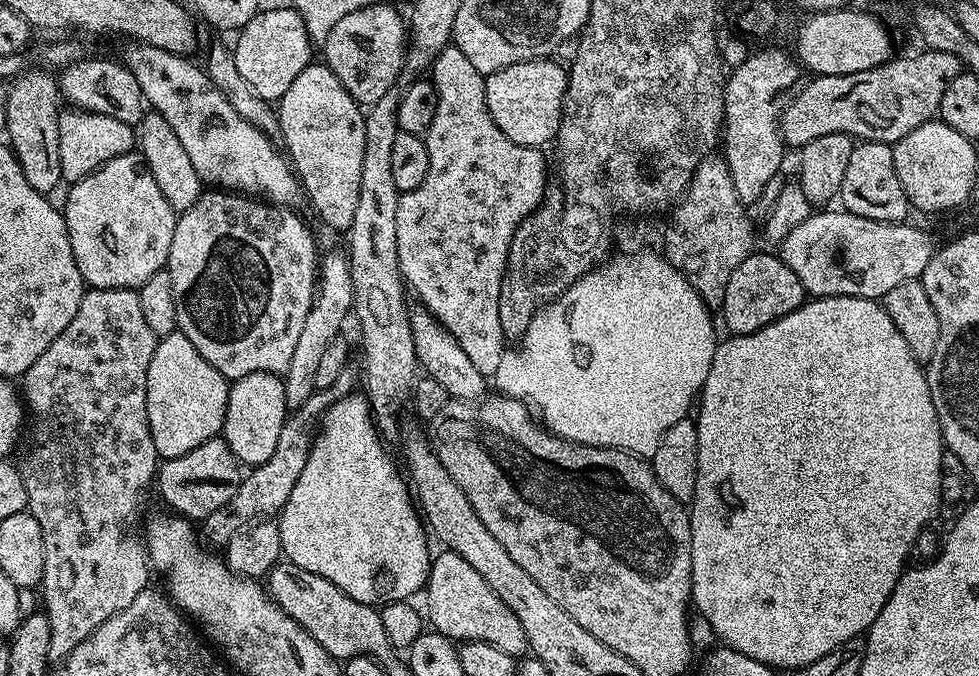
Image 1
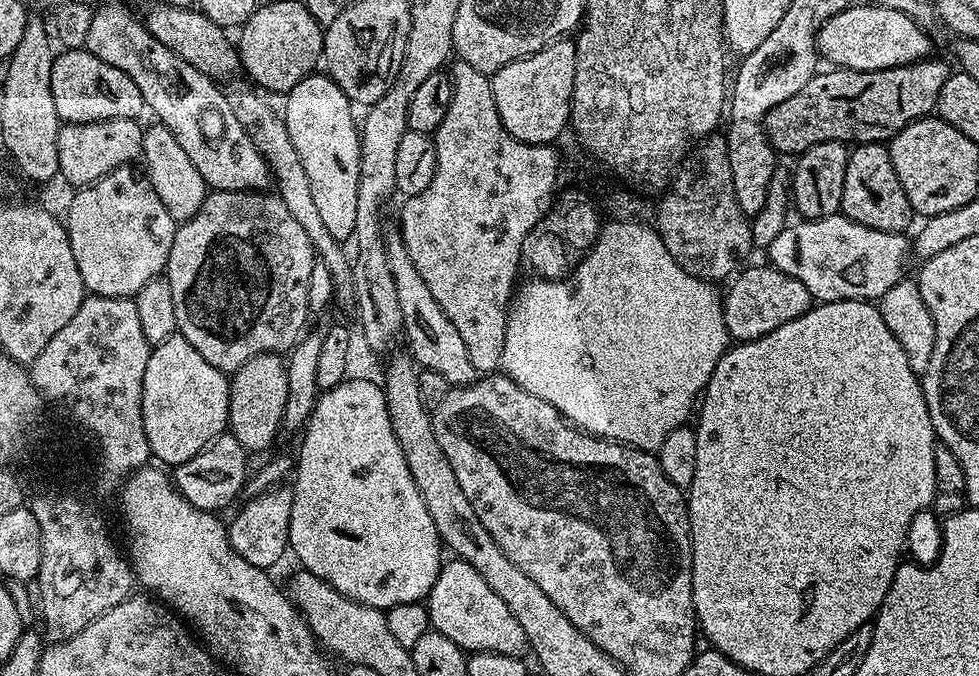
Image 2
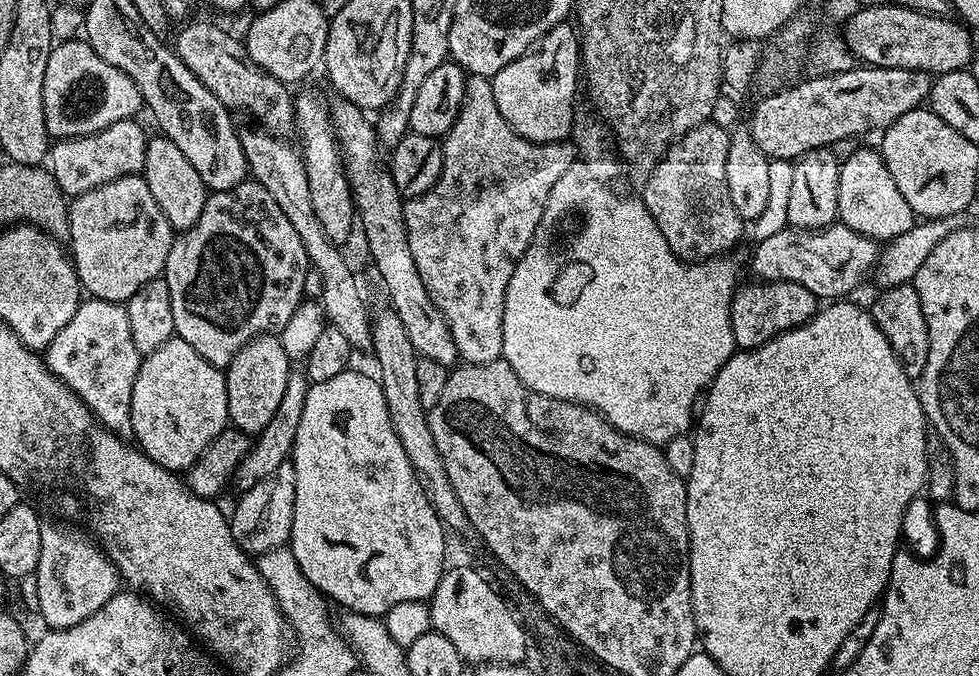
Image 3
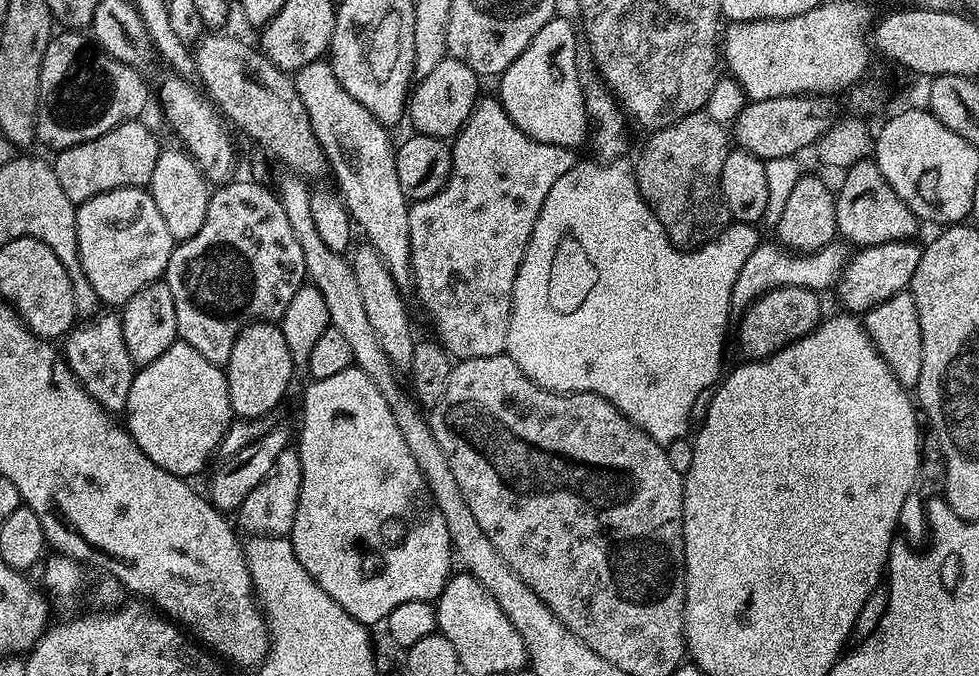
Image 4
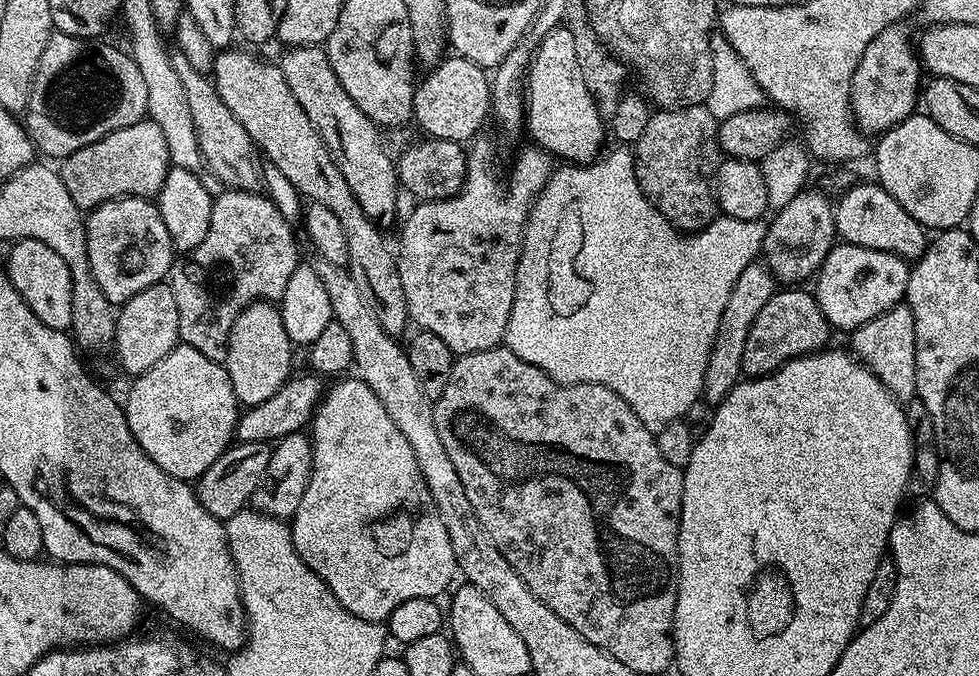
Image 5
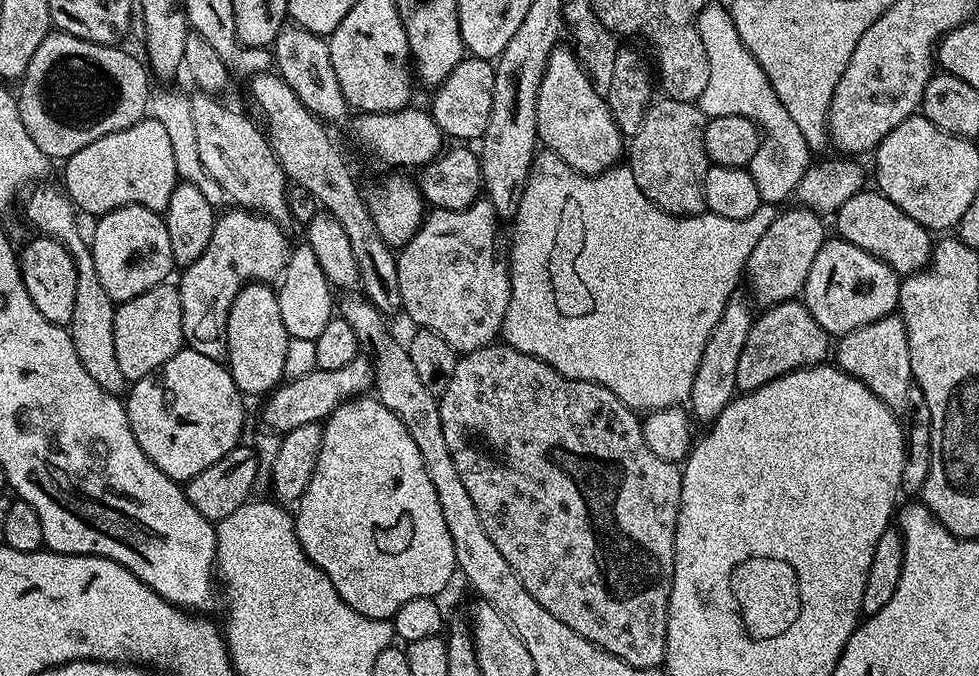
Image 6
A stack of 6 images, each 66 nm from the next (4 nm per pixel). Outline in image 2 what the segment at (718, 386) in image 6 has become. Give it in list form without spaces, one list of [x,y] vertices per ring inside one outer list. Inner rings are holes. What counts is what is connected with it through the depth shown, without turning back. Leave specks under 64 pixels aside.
[[[843,214],[827,216],[821,220],[801,219],[800,224],[789,223],[778,234],[774,242],[766,247],[767,263],[771,267],[782,270],[782,274],[790,274],[790,278],[798,278],[810,290],[813,301],[829,304],[835,300],[867,300],[879,301],[890,286],[905,279],[904,267],[910,260],[910,240],[904,232],[887,232],[874,230],[870,226],[862,226]]]

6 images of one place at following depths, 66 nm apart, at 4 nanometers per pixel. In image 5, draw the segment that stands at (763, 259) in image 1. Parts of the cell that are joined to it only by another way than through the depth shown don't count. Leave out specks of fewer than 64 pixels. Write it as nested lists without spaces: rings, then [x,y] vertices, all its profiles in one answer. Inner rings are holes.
[[[788,286],[777,290],[770,302],[758,310],[758,318],[754,318],[750,334],[746,334],[746,350],[742,350],[742,373],[745,377],[769,376],[783,364],[799,356],[811,356],[827,345],[824,343],[830,333],[828,319],[822,314],[815,295],[802,289],[800,286]]]

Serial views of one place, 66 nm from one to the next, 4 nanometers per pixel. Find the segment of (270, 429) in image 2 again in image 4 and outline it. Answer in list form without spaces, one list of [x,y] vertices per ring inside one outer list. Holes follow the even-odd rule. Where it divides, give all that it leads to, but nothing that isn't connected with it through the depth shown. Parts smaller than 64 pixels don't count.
[[[249,322],[238,334],[234,350],[226,365],[228,393],[233,413],[241,420],[258,420],[267,417],[280,404],[288,383],[292,380],[291,350],[287,348],[286,338],[279,323]]]

